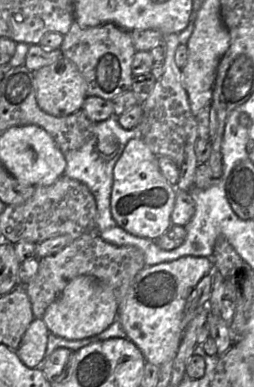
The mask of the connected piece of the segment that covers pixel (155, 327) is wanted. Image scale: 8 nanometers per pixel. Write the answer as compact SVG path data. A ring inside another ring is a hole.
M184 256L171 262L145 267L135 276L127 294L118 303L117 320L126 338L139 348L146 362L159 367L175 358L184 333L182 316L188 297L213 268L213 262L207 257Z

